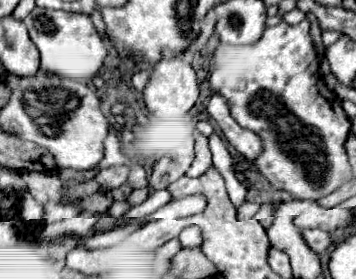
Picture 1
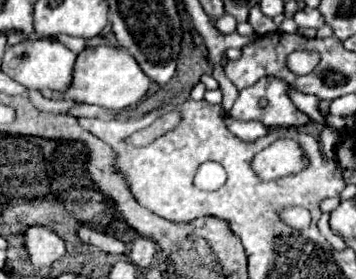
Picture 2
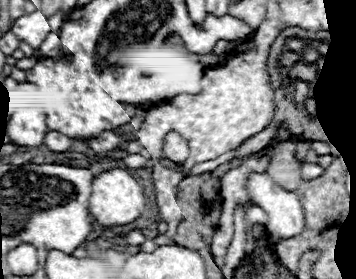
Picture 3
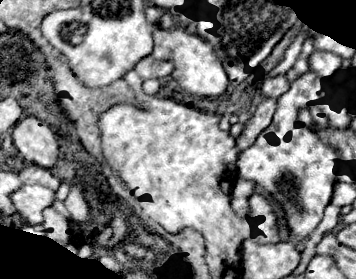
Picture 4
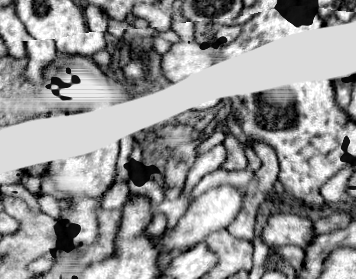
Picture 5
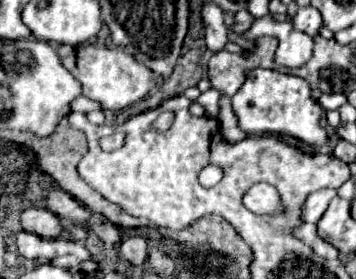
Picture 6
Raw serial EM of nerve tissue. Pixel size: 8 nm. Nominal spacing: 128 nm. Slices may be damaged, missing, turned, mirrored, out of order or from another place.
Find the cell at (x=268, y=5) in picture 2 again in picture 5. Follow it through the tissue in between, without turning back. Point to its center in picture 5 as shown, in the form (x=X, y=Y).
(x=218, y=11)

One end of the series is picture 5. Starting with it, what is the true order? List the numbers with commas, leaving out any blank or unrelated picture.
5, 1, 3, 4, 6, 2

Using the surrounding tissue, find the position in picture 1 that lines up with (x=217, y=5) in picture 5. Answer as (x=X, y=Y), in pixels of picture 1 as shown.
(x=233, y=28)

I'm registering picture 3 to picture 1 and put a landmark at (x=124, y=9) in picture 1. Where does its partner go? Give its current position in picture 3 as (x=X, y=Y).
(x=40, y=245)

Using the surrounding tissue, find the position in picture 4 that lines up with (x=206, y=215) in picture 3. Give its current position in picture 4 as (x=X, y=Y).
(x=102, y=131)

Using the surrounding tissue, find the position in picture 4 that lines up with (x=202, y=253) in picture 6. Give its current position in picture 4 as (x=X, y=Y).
(x=160, y=249)

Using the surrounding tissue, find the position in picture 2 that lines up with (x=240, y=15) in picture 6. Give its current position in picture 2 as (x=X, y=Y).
(x=247, y=16)

